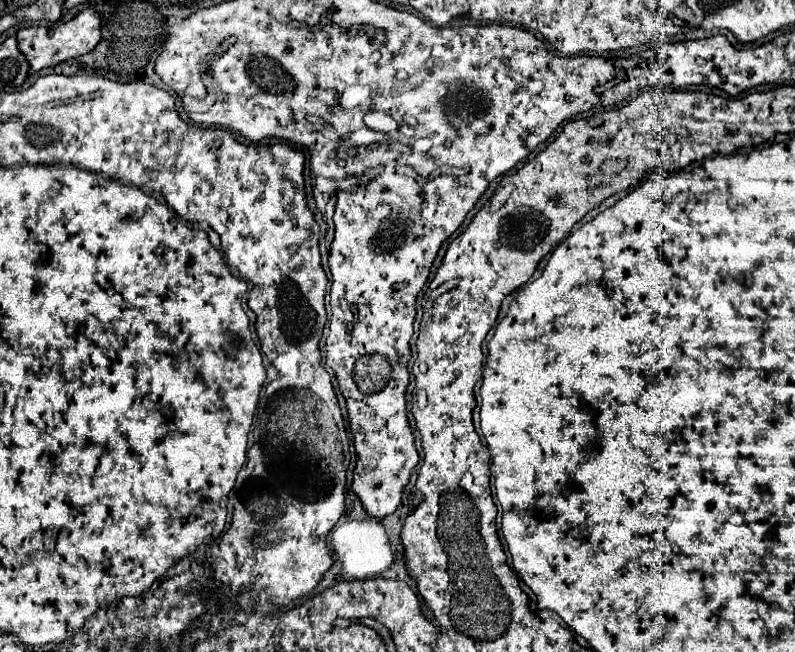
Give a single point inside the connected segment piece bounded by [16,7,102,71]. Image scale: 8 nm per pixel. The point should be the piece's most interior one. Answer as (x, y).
(43, 46)

